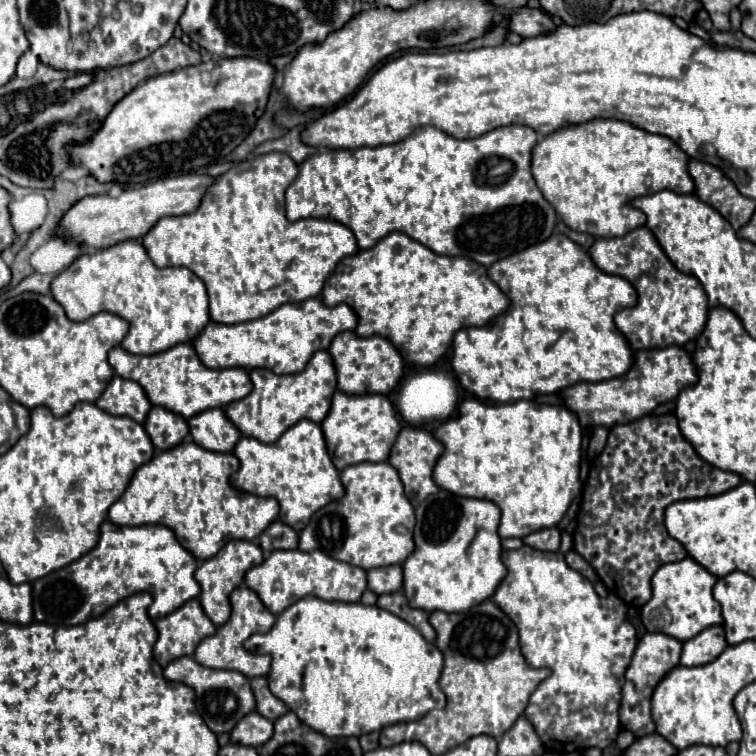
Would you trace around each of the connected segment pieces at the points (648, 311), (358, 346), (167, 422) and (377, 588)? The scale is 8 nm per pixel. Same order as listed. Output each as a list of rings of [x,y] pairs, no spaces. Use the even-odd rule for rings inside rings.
[[[640,226],[640,228],[636,228],[636,230],[632,230],[632,232],[624,234],[624,236],[618,236],[618,238],[596,238],[588,252],[590,252],[594,264],[600,270],[604,270],[606,274],[616,274],[616,276],[626,278],[638,290],[638,304],[634,308],[620,310],[614,316],[616,328],[628,338],[628,342],[630,342],[630,346],[634,350],[666,348],[666,346],[674,346],[674,344],[684,346],[686,342],[690,342],[696,336],[700,336],[700,332],[704,330],[706,320],[708,320],[708,298],[706,298],[706,292],[704,292],[700,280],[696,280],[696,276],[680,272],[670,262],[670,258],[664,254],[664,250],[660,248],[660,244],[654,238],[650,228]]]
[[[342,332],[334,338],[328,352],[338,372],[338,390],[348,394],[388,394],[404,374],[404,358],[396,346],[382,336],[362,338],[356,332]]]
[[[152,406],[148,420],[144,422],[144,428],[158,450],[174,448],[188,436],[186,420],[180,414],[174,414],[162,406]]]
[[[398,564],[368,570],[368,588],[378,596],[398,592],[402,588],[402,582],[404,582],[404,574]]]

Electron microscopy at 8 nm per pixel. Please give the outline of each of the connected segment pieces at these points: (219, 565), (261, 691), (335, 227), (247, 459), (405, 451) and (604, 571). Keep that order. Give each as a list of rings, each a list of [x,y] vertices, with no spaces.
[[[230,540],[214,558],[208,558],[204,562],[200,562],[198,570],[196,570],[196,580],[202,586],[202,594],[200,594],[200,604],[204,608],[204,612],[208,614],[208,618],[220,626],[230,618],[230,592],[234,588],[238,588],[244,582],[244,574],[260,564],[264,560],[264,554],[260,556],[260,546],[252,544],[250,540]]]
[[[252,678],[250,684],[252,684],[252,692],[254,692],[254,696],[256,696],[256,710],[258,710],[264,718],[268,718],[268,720],[274,722],[276,718],[280,718],[282,714],[288,712],[286,704],[270,692],[270,688],[268,688],[268,678]]]
[[[270,152],[252,160],[240,162],[208,188],[200,208],[184,216],[160,218],[158,224],[144,236],[144,248],[158,268],[186,266],[204,284],[210,296],[210,318],[220,324],[240,324],[262,318],[286,302],[302,302],[320,296],[326,278],[334,272],[336,264],[360,252],[354,232],[324,218],[308,218],[288,222],[284,214],[284,192],[294,182],[298,166],[288,154]]]
[[[300,420],[290,426],[274,444],[264,444],[256,438],[242,436],[234,448],[234,454],[240,460],[240,468],[230,480],[232,486],[248,494],[276,498],[280,502],[278,518],[296,532],[306,528],[314,512],[344,496],[340,472],[330,460],[324,432],[320,424],[312,420]]]
[[[406,426],[400,432],[400,436],[398,436],[398,440],[396,440],[396,444],[394,444],[392,452],[390,452],[388,462],[400,472],[400,478],[402,478],[402,484],[404,484],[404,490],[406,490],[406,496],[408,496],[408,500],[414,506],[418,506],[424,498],[428,498],[430,494],[436,494],[440,490],[436,486],[434,478],[432,478],[432,470],[434,470],[434,464],[436,464],[436,460],[440,458],[442,452],[444,452],[444,446],[434,438],[432,432],[428,432],[424,428]]]
[[[674,414],[644,416],[628,424],[618,424],[610,430],[610,436],[602,454],[590,468],[590,476],[582,494],[578,528],[574,534],[574,550],[596,568],[600,580],[612,594],[616,594],[628,606],[640,608],[650,600],[652,574],[662,564],[678,562],[688,556],[686,548],[666,532],[666,526],[664,526],[666,506],[670,506],[676,500],[722,494],[730,488],[736,488],[740,480],[742,478],[738,474],[714,468],[712,464],[704,462],[696,454],[692,444],[682,436]]]

